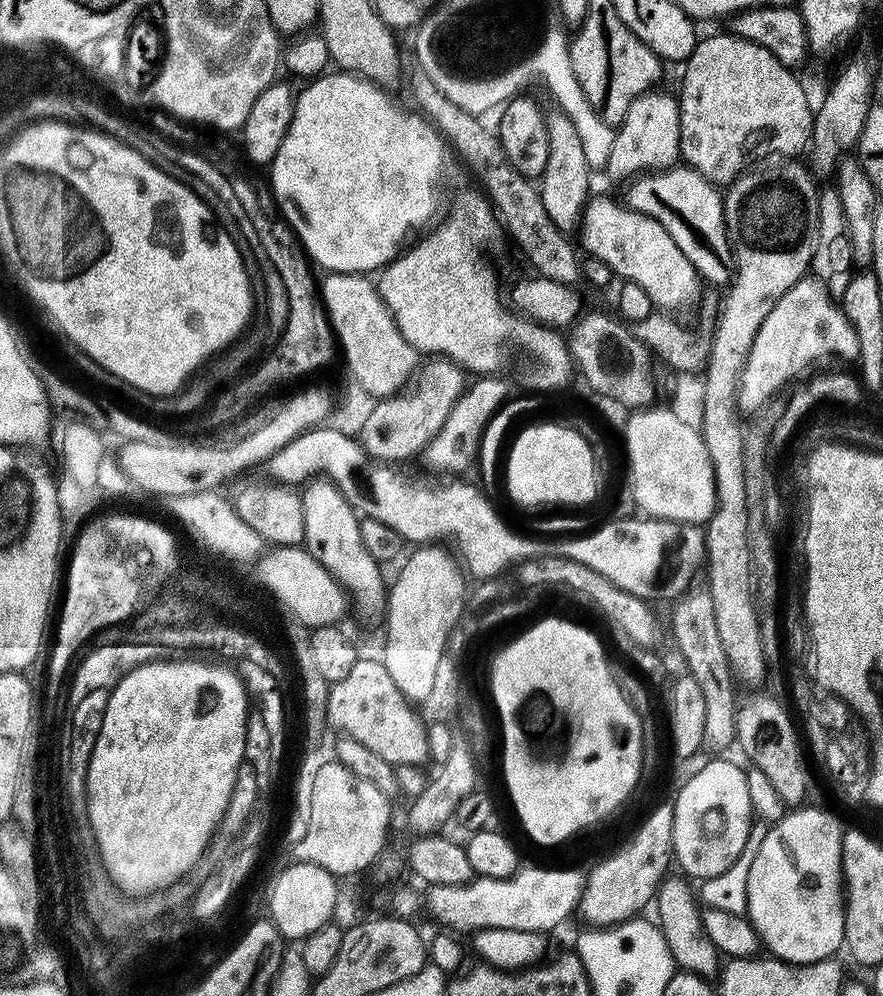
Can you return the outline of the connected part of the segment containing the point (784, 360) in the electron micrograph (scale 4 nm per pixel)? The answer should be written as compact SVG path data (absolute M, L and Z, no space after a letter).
M804 277L784 293L759 327L738 383L737 411L741 415L759 413L808 365L836 354L848 362L857 361L860 356L857 333L827 286L816 277Z

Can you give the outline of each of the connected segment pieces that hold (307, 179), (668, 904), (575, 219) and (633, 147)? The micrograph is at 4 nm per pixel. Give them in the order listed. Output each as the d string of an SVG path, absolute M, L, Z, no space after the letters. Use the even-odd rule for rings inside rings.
M332 70L305 84L295 97L292 121L270 163L272 192L285 216L281 217L296 233L303 251L329 273L375 273L396 259L396 243L411 228L433 223L440 187L448 176L449 145L435 124L419 111L403 112L373 81Z
M665 879L657 888L654 897L656 912L660 915L658 927L664 936L666 946L672 955L672 961L677 969L685 972L694 972L705 978L712 978L721 971L722 955L714 942L704 932L702 908L698 903L698 896L692 893L692 888L687 884L689 881ZM696 900L697 904L696 905ZM713 975L713 976L712 976Z
M563 114L549 115L548 137L550 138L550 158L546 158L546 170L539 177L538 189L546 212L550 214L554 225L558 226L565 234L579 229L584 215L584 206L590 199L588 187L592 184L593 169L589 168L585 151L582 150L581 139L574 128L574 123Z
M649 90L632 102L626 118L615 129L614 146L611 147L607 174L635 178L649 170L673 167L680 155L680 101L668 92Z

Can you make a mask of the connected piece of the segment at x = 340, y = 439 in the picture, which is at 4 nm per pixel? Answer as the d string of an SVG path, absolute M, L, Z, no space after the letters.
M325 426L302 432L292 439L288 445L276 451L264 463L264 470L271 481L293 485L292 482L305 483L308 479L322 475L332 480L340 488L340 492L350 502L360 496L360 490L355 482L354 472L358 471L366 461L366 453L361 445L361 441L353 436L348 436L336 432Z

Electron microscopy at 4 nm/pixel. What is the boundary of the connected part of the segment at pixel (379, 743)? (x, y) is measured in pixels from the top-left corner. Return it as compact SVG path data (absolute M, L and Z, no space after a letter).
M357 659L346 678L335 681L328 689L327 723L342 731L345 737L355 739L371 752L376 752L385 765L429 763L429 725L412 709L412 700L404 695L387 673L379 659Z

